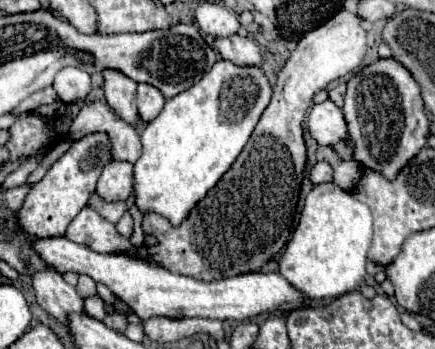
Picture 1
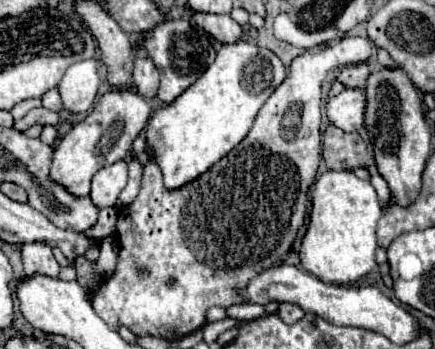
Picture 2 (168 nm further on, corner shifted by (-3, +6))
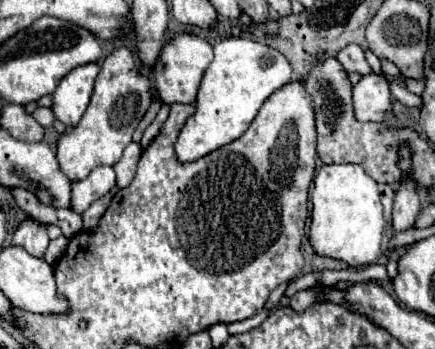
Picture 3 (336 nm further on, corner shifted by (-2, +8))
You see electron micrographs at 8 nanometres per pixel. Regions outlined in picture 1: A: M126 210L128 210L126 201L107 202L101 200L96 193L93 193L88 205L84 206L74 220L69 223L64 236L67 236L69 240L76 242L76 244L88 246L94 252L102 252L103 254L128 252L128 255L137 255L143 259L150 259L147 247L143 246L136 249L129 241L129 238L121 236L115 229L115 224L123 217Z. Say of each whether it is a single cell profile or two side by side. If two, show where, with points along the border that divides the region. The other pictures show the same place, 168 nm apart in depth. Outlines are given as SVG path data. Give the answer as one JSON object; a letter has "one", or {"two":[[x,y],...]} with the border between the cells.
{"A":{"two":[[87,205],[90,205],[103,218],[114,224]]}}

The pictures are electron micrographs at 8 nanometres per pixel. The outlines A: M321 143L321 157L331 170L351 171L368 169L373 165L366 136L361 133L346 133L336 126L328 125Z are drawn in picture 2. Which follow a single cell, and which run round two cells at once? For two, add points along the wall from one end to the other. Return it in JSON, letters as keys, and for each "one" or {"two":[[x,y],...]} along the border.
{"A":"one"}

